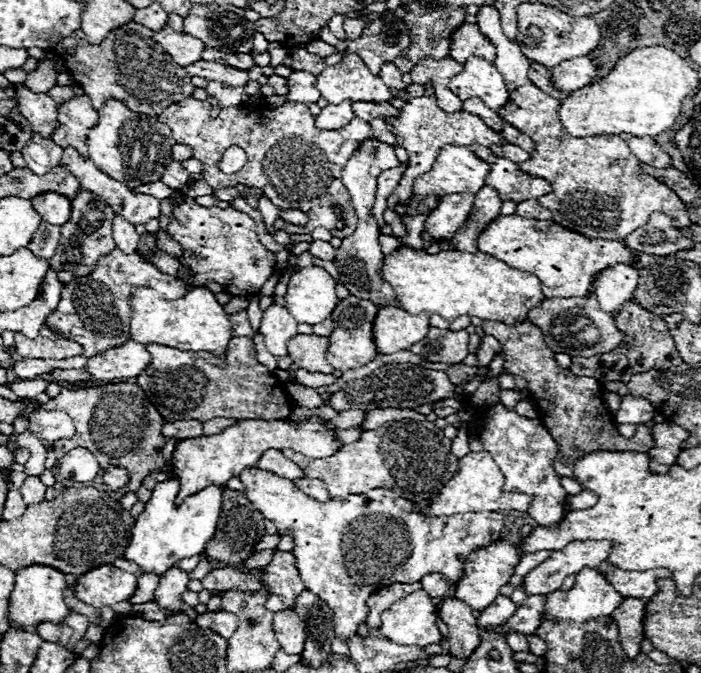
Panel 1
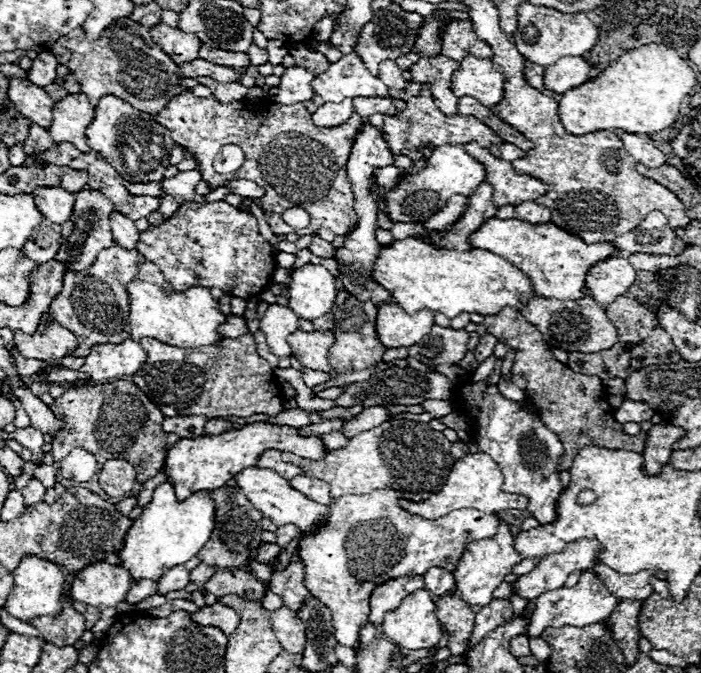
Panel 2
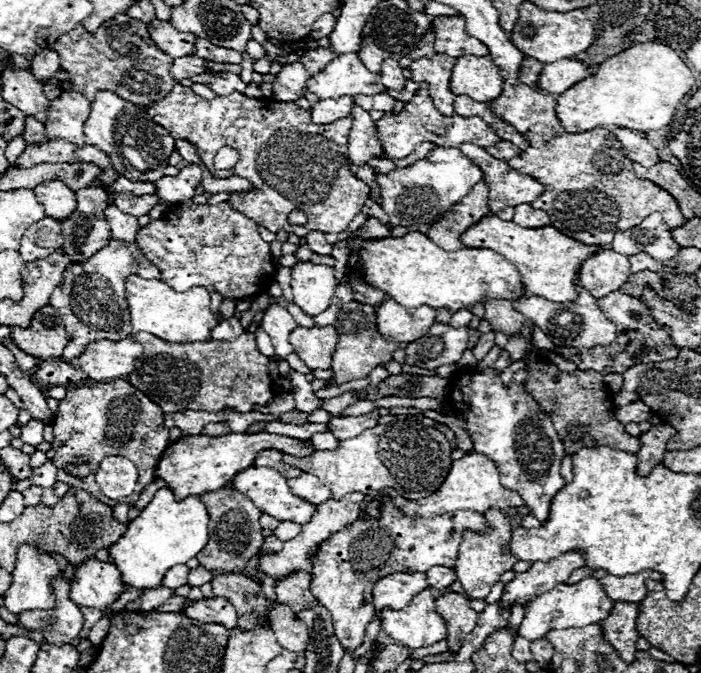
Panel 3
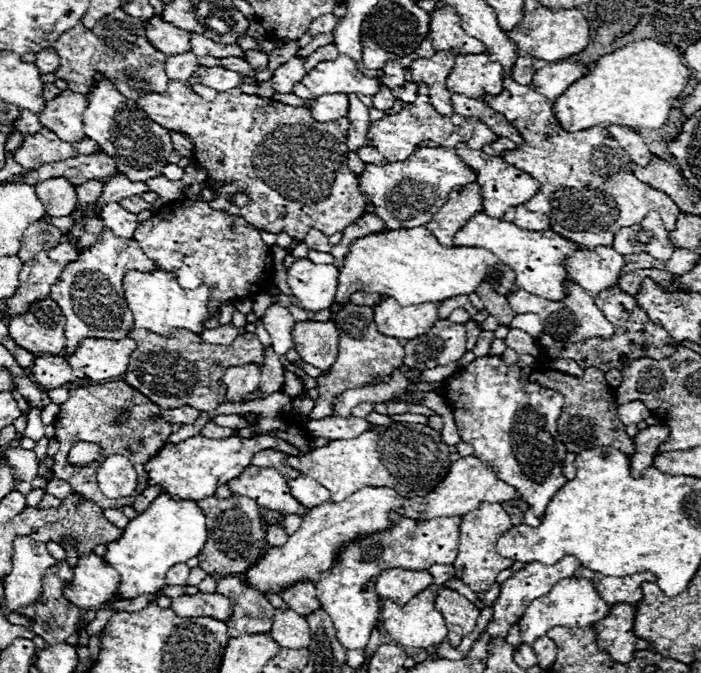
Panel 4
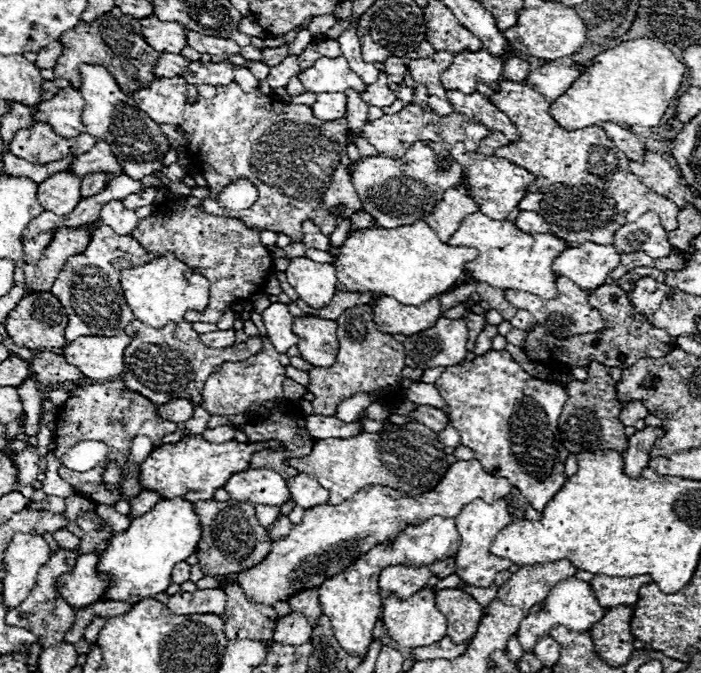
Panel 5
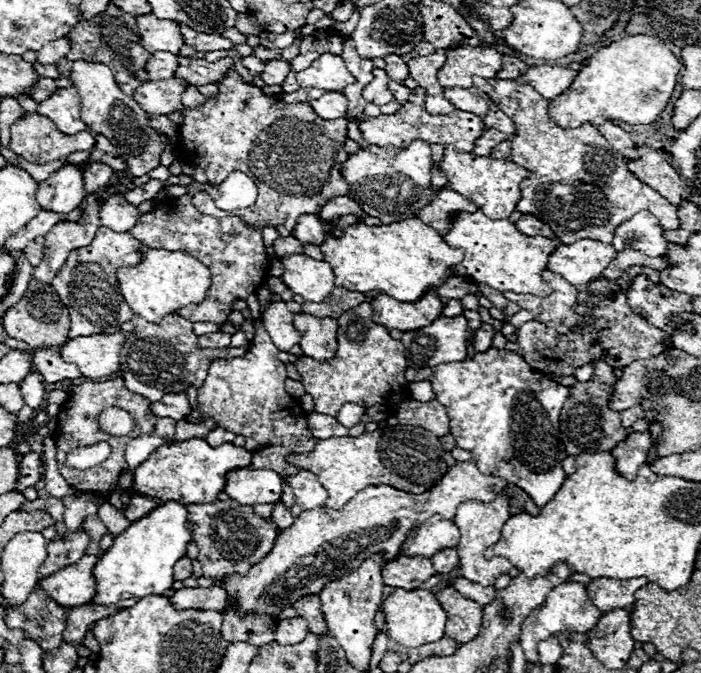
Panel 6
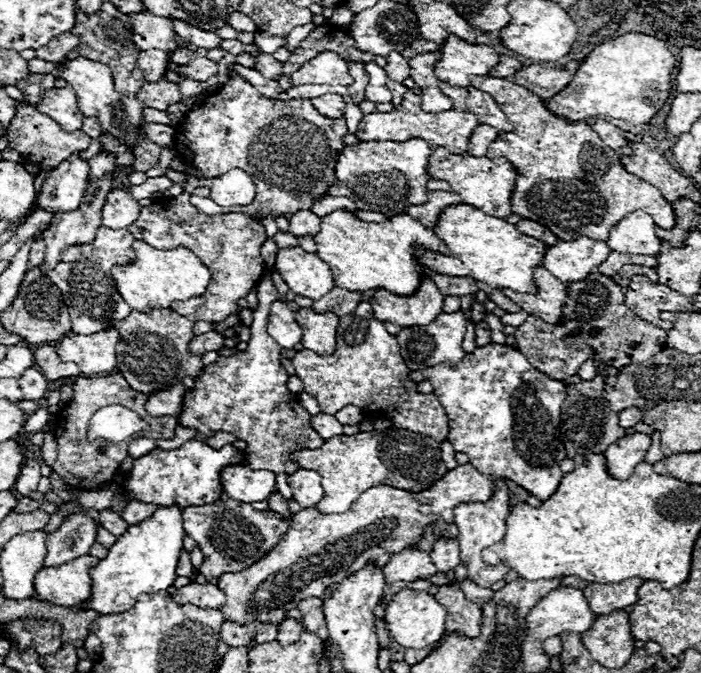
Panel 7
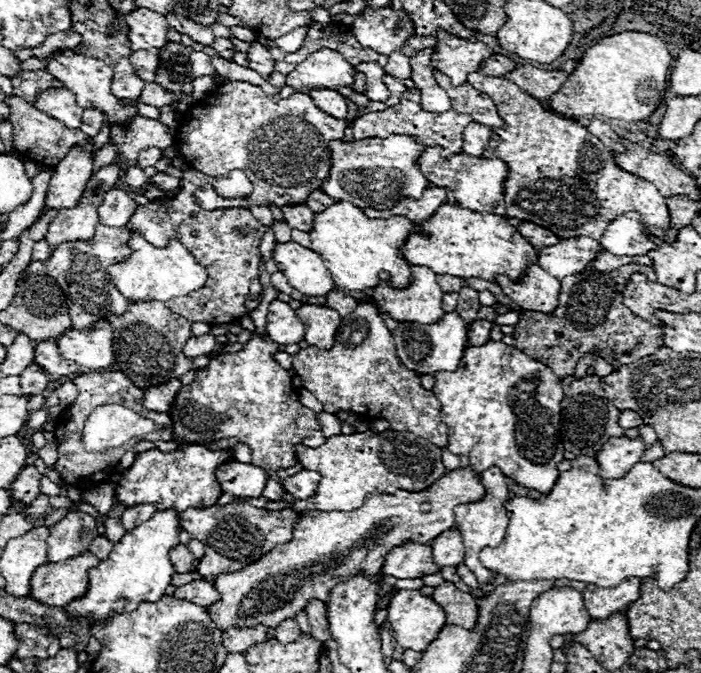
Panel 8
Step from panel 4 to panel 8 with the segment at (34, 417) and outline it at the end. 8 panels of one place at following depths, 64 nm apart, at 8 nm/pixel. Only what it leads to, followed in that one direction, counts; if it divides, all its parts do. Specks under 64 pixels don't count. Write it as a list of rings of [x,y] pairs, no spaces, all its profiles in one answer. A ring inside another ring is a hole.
[[[30,364],[30,368],[26,368],[26,372],[20,374],[20,386],[22,392],[28,396],[38,396],[46,390],[48,384],[48,376],[42,368],[38,368],[38,364]]]

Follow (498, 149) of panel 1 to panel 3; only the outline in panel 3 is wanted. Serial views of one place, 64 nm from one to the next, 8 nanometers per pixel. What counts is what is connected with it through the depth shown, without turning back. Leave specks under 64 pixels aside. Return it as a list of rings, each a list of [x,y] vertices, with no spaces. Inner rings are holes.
[[[502,140],[502,142],[494,144],[494,146],[488,146],[486,152],[490,152],[490,154],[496,156],[496,158],[502,158],[502,160],[510,160],[510,158],[522,154],[520,148],[516,148],[512,142],[506,142],[506,140]]]

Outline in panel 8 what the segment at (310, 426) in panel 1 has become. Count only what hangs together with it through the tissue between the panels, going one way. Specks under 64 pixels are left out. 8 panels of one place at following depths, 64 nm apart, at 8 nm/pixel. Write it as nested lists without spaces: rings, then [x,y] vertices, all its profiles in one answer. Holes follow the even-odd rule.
[[[184,444],[174,452],[160,452],[154,448],[138,454],[134,464],[122,474],[116,488],[116,498],[124,506],[152,504],[158,510],[172,508],[176,512],[184,512],[186,508],[206,508],[216,504],[216,500],[222,496],[222,488],[216,480],[216,468],[230,460],[234,460],[230,450],[214,452],[202,444]]]

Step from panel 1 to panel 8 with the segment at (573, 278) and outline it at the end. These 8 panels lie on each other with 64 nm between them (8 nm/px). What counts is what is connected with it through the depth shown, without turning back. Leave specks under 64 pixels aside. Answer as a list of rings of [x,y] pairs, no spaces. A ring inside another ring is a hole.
[[[444,204],[426,224],[420,224],[420,230],[422,234],[410,236],[402,246],[402,256],[414,266],[428,266],[436,274],[482,278],[488,282],[496,282],[498,274],[506,274],[510,280],[518,280],[538,260],[538,248],[510,226],[504,216]]]

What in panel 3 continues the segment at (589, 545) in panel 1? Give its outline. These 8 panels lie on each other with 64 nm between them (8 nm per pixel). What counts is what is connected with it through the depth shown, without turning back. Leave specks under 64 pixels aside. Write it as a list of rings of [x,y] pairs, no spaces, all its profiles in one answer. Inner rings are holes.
[[[564,552],[558,558],[552,558],[548,562],[534,562],[528,572],[516,574],[514,580],[504,584],[504,594],[502,594],[502,606],[512,608],[516,602],[528,604],[536,596],[550,592],[558,584],[566,582],[568,576],[586,564],[586,558],[582,552]]]

